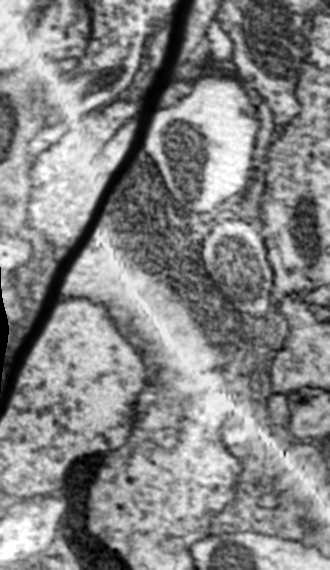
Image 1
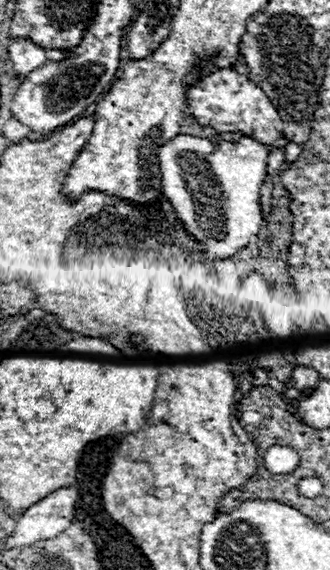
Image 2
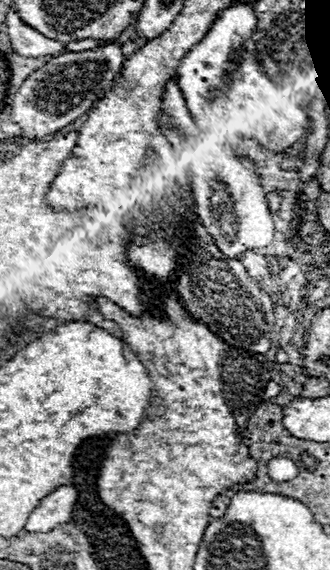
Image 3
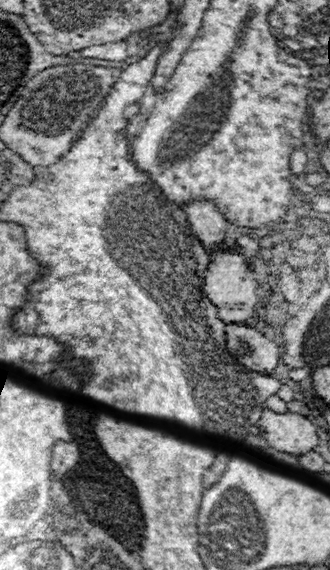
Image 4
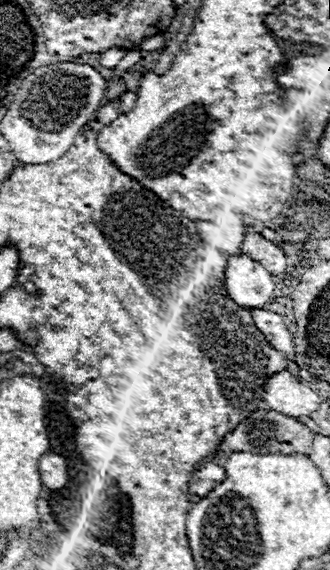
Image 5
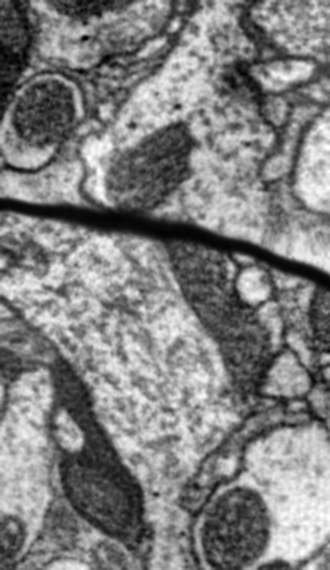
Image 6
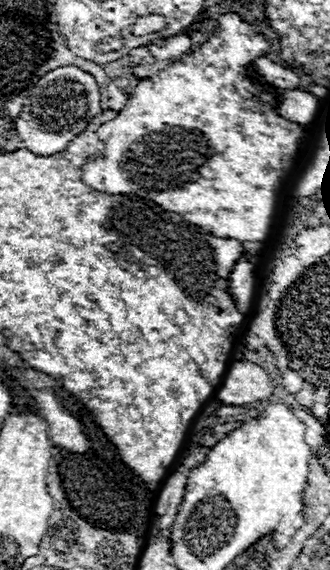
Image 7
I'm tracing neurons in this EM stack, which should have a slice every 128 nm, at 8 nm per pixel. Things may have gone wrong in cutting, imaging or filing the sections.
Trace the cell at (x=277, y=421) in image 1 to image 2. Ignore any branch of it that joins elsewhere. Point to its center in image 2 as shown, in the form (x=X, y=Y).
(x=305, y=381)

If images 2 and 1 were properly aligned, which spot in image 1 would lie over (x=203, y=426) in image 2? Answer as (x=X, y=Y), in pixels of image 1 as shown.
(x=190, y=443)

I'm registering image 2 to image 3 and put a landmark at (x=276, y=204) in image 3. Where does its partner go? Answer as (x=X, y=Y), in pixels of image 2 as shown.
(x=263, y=222)

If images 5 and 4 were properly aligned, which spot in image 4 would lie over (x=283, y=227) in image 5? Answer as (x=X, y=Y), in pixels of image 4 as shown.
(x=275, y=245)

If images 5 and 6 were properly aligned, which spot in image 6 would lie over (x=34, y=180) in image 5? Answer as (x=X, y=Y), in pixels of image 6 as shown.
(x=25, y=191)

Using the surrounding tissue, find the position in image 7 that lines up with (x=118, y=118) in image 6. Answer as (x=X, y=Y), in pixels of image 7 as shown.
(x=143, y=104)

